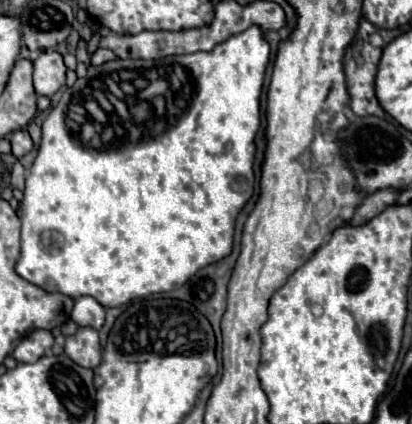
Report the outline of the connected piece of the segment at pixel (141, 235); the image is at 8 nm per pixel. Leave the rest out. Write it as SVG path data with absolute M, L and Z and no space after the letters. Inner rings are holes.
M250 27L244 33L228 37L210 53L198 51L156 61L114 59L100 67L88 67L88 75L84 79L76 79L76 83L62 93L60 101L52 107L42 123L42 141L38 147L38 155L26 175L24 199L20 203L22 251L16 273L46 291L60 291L72 299L90 295L104 307L120 307L136 297L178 289L182 287L182 283L186 283L186 279L190 279L190 275L194 275L202 267L230 255L234 239L234 215L238 215L238 211L244 207L254 191L254 137L260 129L260 93L268 57L270 47L264 39L262 29Z

